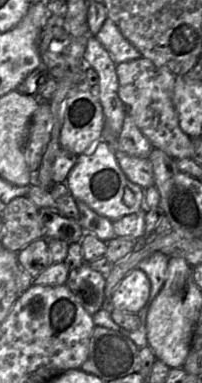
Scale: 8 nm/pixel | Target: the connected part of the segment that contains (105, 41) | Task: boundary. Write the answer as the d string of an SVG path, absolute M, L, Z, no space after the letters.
M109 18L95 37L116 64L135 60L141 56L139 50L124 37L117 25Z

